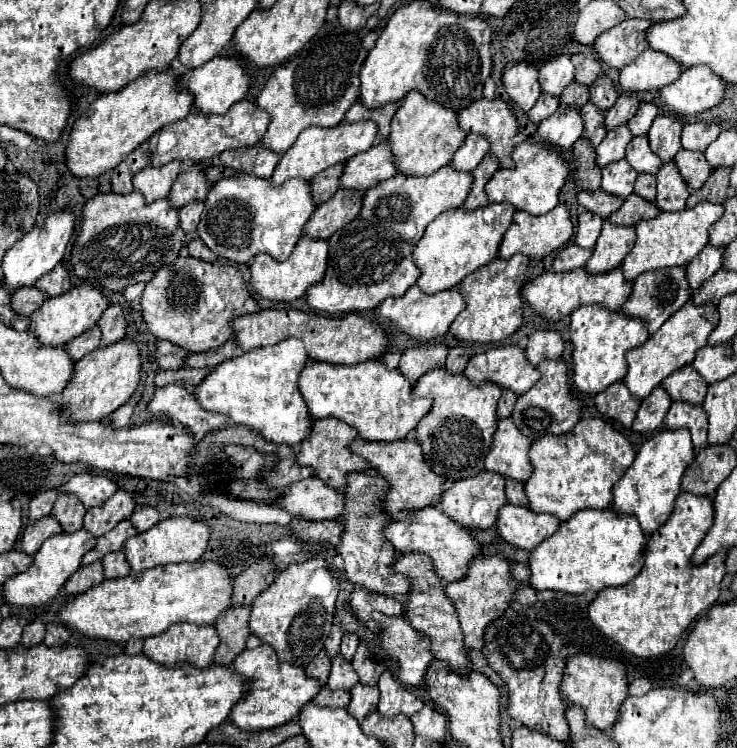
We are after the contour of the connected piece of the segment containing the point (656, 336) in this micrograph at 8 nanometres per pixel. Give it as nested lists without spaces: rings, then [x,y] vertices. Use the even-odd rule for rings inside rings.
[[[687,301],[641,347],[631,349],[627,353],[629,371],[627,371],[627,375],[625,375],[623,381],[625,381],[627,389],[629,389],[629,393],[633,393],[633,397],[637,397],[637,399],[645,399],[651,393],[651,389],[657,387],[667,375],[671,375],[673,371],[689,365],[693,361],[693,357],[695,357],[695,351],[705,345],[709,333],[717,325],[717,321],[719,321],[719,313],[717,313],[717,307],[715,305],[695,307],[691,301]]]

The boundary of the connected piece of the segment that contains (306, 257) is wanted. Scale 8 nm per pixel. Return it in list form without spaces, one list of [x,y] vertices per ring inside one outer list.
[[[301,237],[293,249],[293,253],[289,255],[289,259],[285,261],[273,261],[273,257],[259,253],[257,257],[253,257],[251,265],[249,265],[249,273],[251,273],[251,287],[257,295],[261,295],[263,299],[271,299],[271,301],[295,301],[297,297],[303,297],[307,287],[321,281],[327,269],[327,241],[321,239],[311,239],[311,237]]]

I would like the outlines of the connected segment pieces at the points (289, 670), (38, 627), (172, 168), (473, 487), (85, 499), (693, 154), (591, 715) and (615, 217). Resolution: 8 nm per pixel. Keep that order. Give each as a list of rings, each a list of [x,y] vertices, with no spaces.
[[[267,643],[251,651],[241,651],[231,663],[231,667],[247,683],[245,697],[239,699],[229,713],[229,721],[233,721],[239,729],[261,731],[261,729],[269,729],[269,727],[277,727],[287,721],[293,721],[301,711],[301,707],[309,703],[313,695],[317,695],[317,691],[321,689],[319,681],[307,679],[301,667],[295,667],[295,665],[281,667],[277,661],[275,649],[269,647]]]
[[[33,621],[33,623],[29,623],[29,625],[25,627],[21,643],[23,643],[23,645],[29,645],[29,647],[41,645],[41,643],[43,643],[43,637],[45,637],[45,625],[43,625],[41,621]]]
[[[171,161],[169,165],[161,167],[145,167],[133,177],[133,189],[139,191],[147,203],[167,197],[173,181],[179,175],[181,161]]]
[[[481,471],[475,477],[469,479],[461,479],[457,483],[453,483],[447,491],[441,493],[441,501],[439,501],[439,509],[451,517],[453,521],[461,523],[463,527],[477,527],[477,529],[487,529],[491,525],[495,525],[497,519],[497,511],[507,503],[505,499],[505,477],[499,473],[491,473],[491,471]]]
[[[81,473],[61,483],[57,491],[65,495],[77,495],[77,499],[85,507],[95,507],[95,505],[101,505],[105,499],[109,499],[117,491],[117,485],[109,477]]]
[[[681,149],[675,155],[675,165],[677,165],[681,177],[685,179],[685,183],[691,189],[699,189],[705,183],[705,179],[709,177],[709,173],[711,173],[709,163],[705,161],[703,153],[699,153],[699,151]]]
[[[579,653],[565,661],[565,671],[559,689],[565,701],[569,701],[569,705],[579,705],[585,711],[587,725],[607,731],[617,719],[621,701],[627,697],[627,671],[619,661]]]
[[[633,193],[633,195],[625,197],[623,205],[615,213],[611,213],[605,221],[613,223],[613,225],[635,225],[637,221],[651,219],[657,213],[659,213],[659,207],[657,205],[653,205],[653,203],[641,199],[639,195]]]

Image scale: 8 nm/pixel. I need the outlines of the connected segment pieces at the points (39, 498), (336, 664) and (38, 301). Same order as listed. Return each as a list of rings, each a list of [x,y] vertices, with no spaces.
[[[45,491],[45,493],[35,495],[29,503],[29,521],[39,521],[39,519],[47,517],[51,513],[55,499],[57,499],[55,491]]]
[[[337,655],[333,659],[333,669],[331,669],[327,687],[329,689],[345,689],[345,691],[351,691],[351,687],[355,687],[357,681],[359,681],[359,677],[353,671],[351,663],[347,663],[341,655]]]
[[[21,287],[11,297],[11,309],[17,315],[29,317],[33,311],[37,311],[43,305],[43,301],[45,301],[45,295],[39,289],[35,289],[35,287]]]

